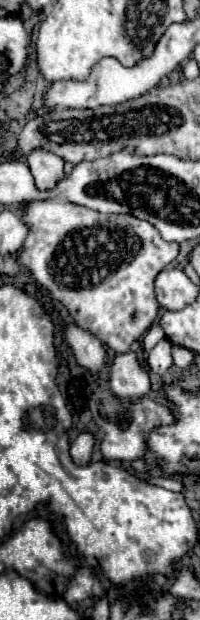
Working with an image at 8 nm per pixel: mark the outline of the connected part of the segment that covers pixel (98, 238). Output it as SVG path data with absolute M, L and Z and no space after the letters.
M32 200L30 204L24 204L20 216L28 226L20 264L26 266L32 278L68 310L80 328L92 332L108 350L116 354L130 350L134 340L146 334L158 316L160 306L154 296L154 278L176 258L178 244L164 242L150 222L130 214L102 214L64 200Z

